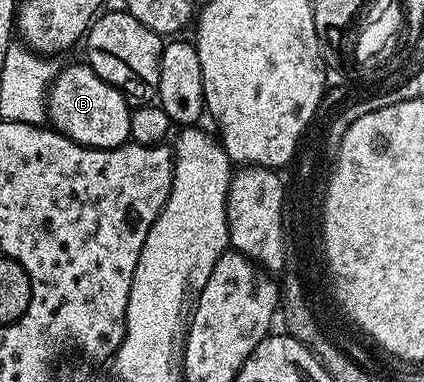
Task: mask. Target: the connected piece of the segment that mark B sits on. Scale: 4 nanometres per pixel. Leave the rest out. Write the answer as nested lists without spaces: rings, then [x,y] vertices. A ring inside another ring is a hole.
[[[79,60],[75,66],[66,66],[57,71],[46,96],[46,116],[49,125],[59,134],[68,136],[81,146],[91,146],[94,150],[107,150],[123,146],[130,141],[131,103],[126,101],[112,84],[108,84],[85,61]]]

